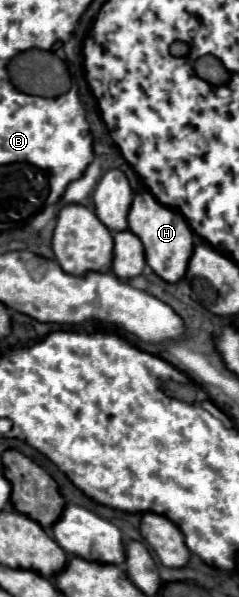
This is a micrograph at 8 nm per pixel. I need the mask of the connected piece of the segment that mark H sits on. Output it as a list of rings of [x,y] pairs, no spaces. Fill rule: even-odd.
[[[139,192],[135,194],[129,210],[129,230],[137,234],[139,240],[143,242],[147,264],[159,278],[163,278],[165,282],[179,282],[185,276],[189,254],[193,254],[193,232],[187,226],[185,218],[181,218],[181,214],[157,202],[153,194]]]

